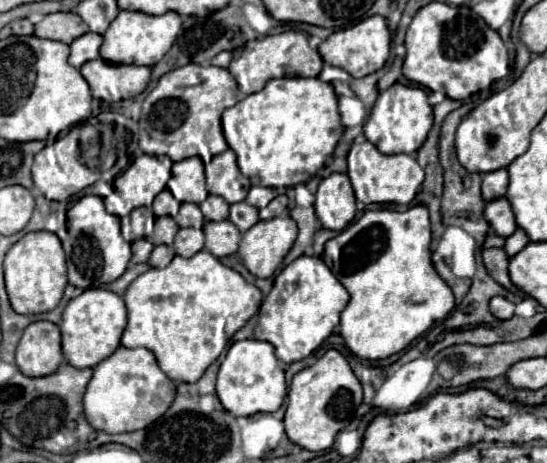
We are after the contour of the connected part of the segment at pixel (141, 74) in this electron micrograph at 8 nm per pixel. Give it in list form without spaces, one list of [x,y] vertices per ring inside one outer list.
[[[103,58],[85,62],[81,66],[81,74],[87,80],[93,98],[105,102],[117,102],[135,98],[141,94],[151,76],[149,66],[115,66],[103,62]]]

